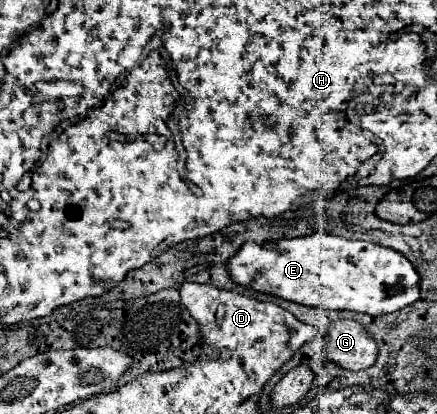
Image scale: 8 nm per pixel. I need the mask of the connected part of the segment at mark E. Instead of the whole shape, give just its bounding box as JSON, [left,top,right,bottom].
[229,233,419,315]

